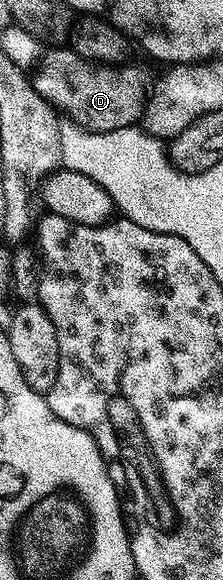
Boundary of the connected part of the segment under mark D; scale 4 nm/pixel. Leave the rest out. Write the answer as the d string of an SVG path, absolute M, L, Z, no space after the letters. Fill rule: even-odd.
M67 49L44 50L33 71L37 93L41 93L56 112L86 131L116 131L136 126L142 120L147 107L149 79L147 83L141 68L90 63L74 49L63 50Z

